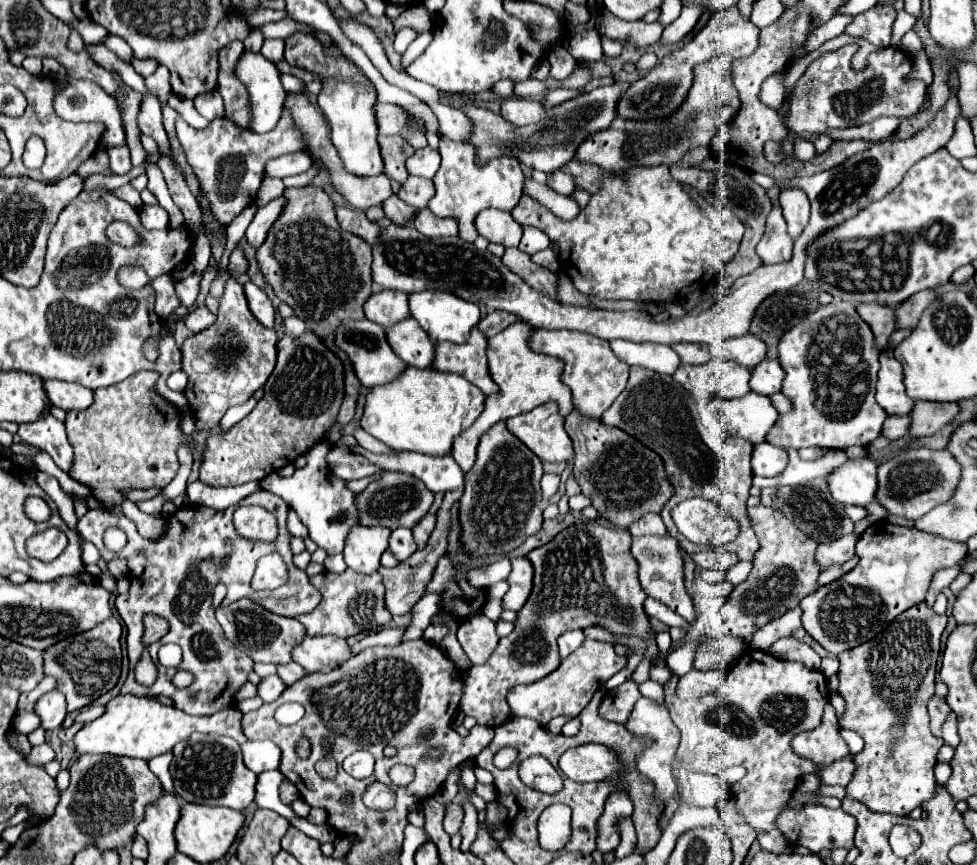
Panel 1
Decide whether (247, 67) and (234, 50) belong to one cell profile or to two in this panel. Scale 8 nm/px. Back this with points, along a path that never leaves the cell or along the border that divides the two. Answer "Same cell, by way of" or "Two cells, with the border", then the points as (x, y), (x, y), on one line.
Two cells, with the border (245, 51), (238, 62), (236, 74), (244, 83), (250, 95), (252, 121), (249, 127)

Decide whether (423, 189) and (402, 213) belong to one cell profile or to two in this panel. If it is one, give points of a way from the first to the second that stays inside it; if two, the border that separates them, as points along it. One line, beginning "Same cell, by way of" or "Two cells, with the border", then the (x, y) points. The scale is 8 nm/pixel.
Two cells, with the border (396, 195), (400, 200), (403, 200), (406, 204), (409, 204), (410, 206), (419, 209)

